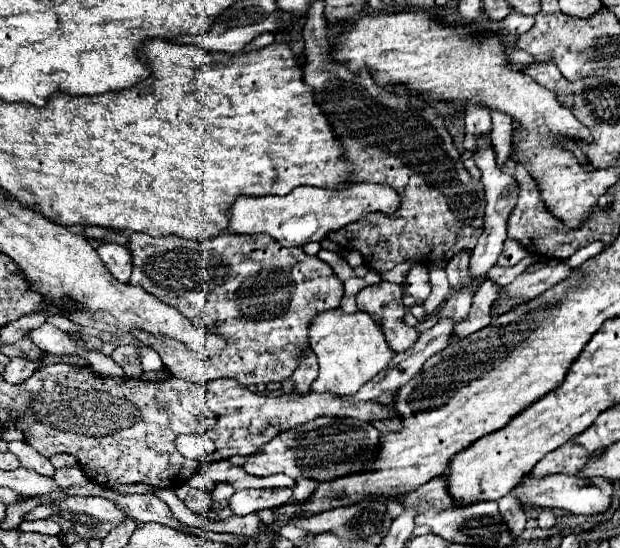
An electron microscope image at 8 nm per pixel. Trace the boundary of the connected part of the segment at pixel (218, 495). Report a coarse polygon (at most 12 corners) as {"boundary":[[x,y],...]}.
{"boundary":[[216,484],[209,492],[213,501],[229,499],[235,493],[231,484]]}

